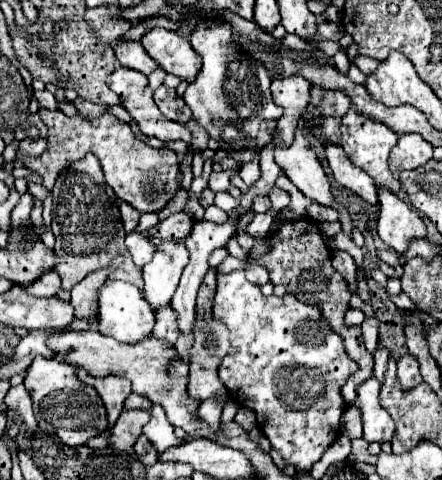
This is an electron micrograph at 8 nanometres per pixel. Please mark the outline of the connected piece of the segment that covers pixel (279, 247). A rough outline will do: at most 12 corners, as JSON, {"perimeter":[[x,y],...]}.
{"perimeter":[[276,212],[270,250],[256,262],[304,304],[320,306],[358,364],[342,390],[372,376],[352,294],[332,266],[318,222]]}

